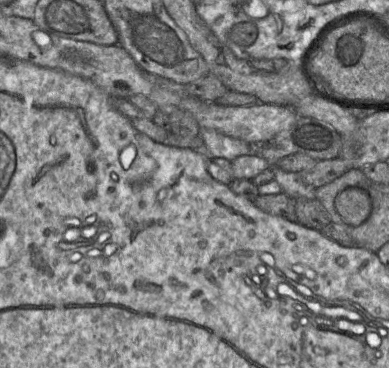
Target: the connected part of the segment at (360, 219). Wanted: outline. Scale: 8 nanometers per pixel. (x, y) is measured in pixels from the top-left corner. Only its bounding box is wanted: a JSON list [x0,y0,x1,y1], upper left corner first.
[335,187,372,226]

